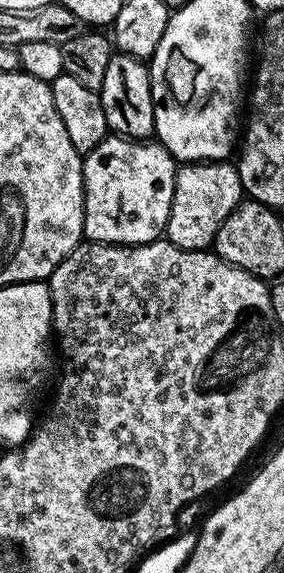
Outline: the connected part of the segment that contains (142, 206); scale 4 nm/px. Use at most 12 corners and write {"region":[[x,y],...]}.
{"region":[[106,136],[83,155],[84,238],[168,229],[178,163],[158,140]]}

